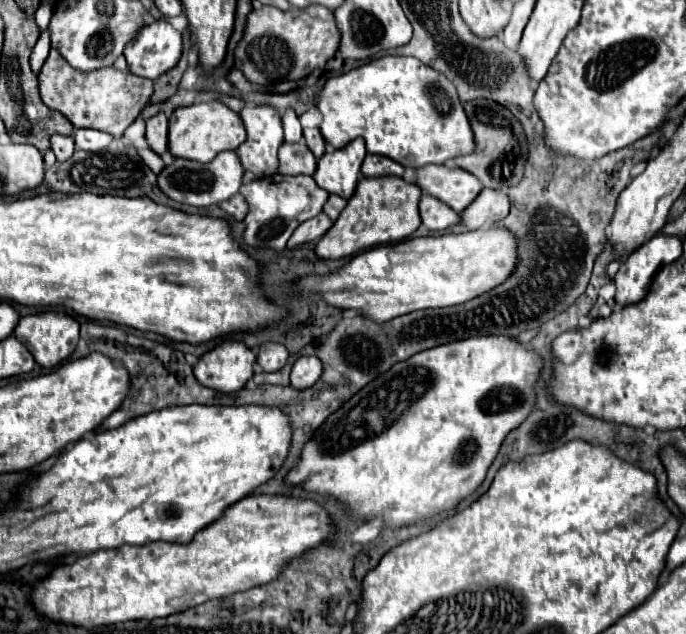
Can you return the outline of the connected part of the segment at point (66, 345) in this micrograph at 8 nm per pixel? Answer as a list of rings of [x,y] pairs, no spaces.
[[[42,311],[36,315],[26,315],[20,319],[18,327],[14,329],[14,335],[20,339],[20,343],[26,345],[26,349],[32,353],[38,365],[42,367],[56,367],[64,359],[70,357],[78,343],[78,321],[62,311]]]

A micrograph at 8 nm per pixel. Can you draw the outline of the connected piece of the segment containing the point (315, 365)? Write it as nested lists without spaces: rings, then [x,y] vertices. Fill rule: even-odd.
[[[300,357],[292,367],[292,387],[294,389],[308,389],[312,387],[322,375],[322,363],[318,357]]]

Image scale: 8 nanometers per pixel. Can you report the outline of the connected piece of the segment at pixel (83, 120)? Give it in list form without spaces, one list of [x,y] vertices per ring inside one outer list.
[[[50,51],[46,63],[38,73],[40,95],[44,105],[54,111],[60,111],[74,127],[90,127],[98,131],[106,131],[112,137],[120,137],[128,125],[142,113],[148,105],[154,87],[150,79],[122,73],[116,67],[104,67],[102,71],[92,71],[82,75],[82,71],[74,71],[58,51]]]

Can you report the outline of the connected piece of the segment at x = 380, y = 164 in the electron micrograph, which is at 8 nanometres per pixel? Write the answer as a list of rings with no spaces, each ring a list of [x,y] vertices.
[[[366,155],[364,163],[362,163],[364,177],[386,177],[386,175],[402,177],[402,173],[404,173],[404,167],[384,155]]]

